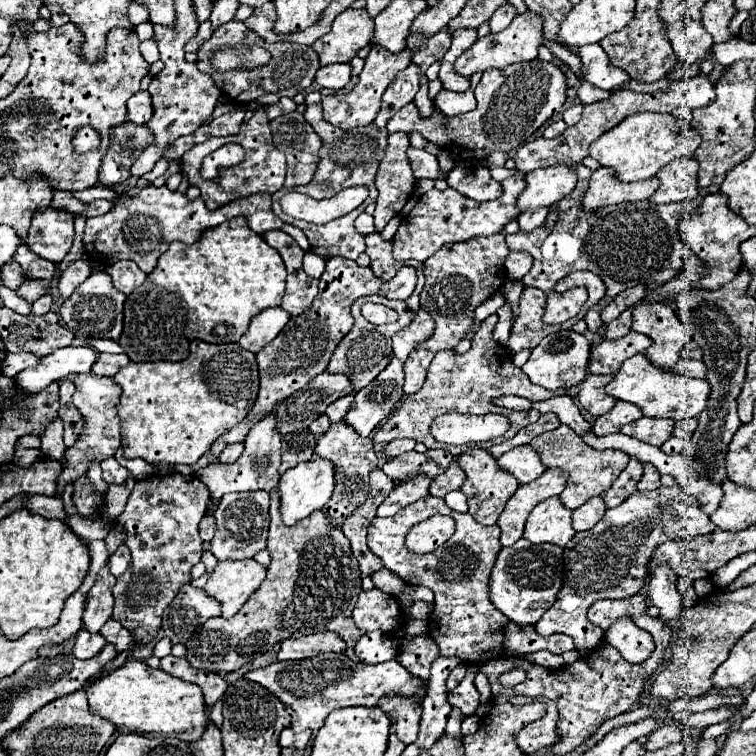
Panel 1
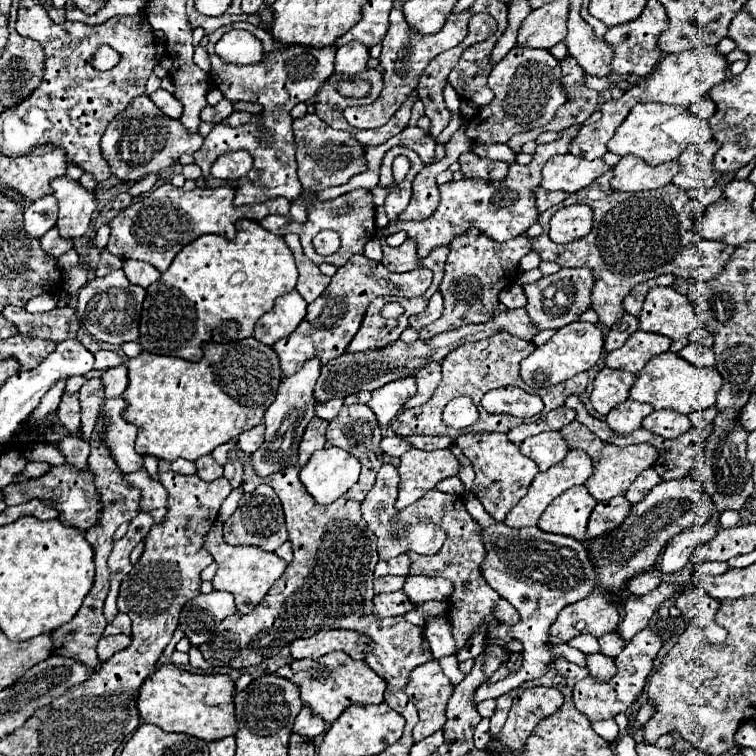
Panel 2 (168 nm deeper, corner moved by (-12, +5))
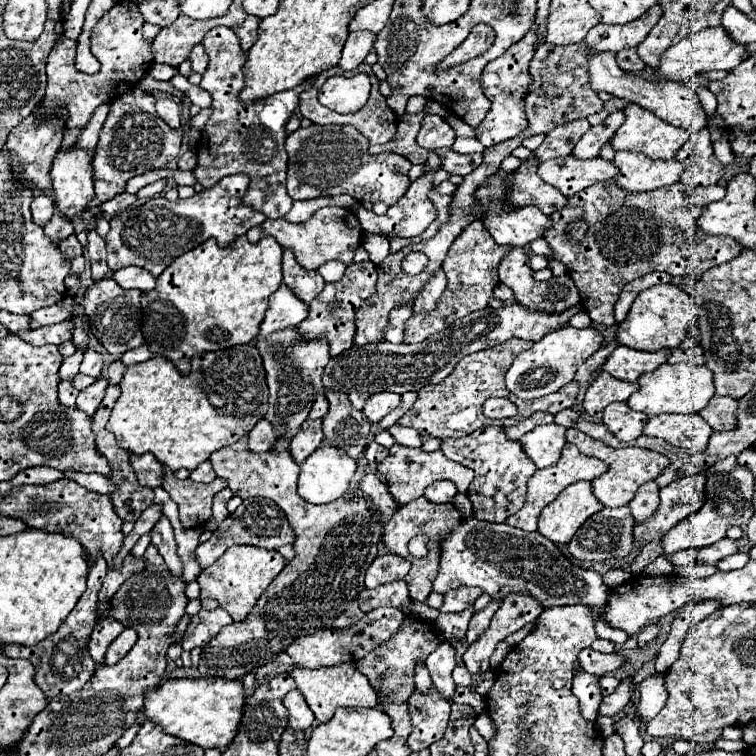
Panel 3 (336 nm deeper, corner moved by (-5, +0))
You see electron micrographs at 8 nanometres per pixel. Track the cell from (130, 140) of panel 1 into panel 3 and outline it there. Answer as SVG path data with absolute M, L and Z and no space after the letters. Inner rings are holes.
M133 89L121 99L111 103L111 111L103 123L99 143L93 159L93 183L95 183L95 199L99 205L107 199L119 195L125 183L153 169L165 167L169 161L179 157L181 153L181 129L171 129L165 121L159 119L155 111L155 95L145 93L141 89Z

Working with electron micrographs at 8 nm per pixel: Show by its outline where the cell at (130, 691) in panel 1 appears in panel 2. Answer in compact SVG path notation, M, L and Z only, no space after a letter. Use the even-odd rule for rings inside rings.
M164 664L154 674L146 678L138 696L138 710L144 722L156 724L164 732L184 732L200 740L212 742L224 736L234 736L238 732L236 712L234 712L234 680L228 674L192 674L174 664Z

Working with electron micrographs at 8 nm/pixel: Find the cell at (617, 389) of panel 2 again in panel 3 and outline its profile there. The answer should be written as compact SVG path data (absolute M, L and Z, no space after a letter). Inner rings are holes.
M607 371L597 373L597 377L589 383L585 399L583 399L585 413L595 419L601 419L601 413L609 403L627 401L629 395L633 395L637 391L637 387L639 387L637 383L619 381L613 375L609 375Z

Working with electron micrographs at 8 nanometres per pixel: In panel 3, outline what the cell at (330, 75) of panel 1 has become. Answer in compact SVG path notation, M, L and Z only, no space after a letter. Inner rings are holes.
M369 31L349 33L347 43L345 43L345 47L343 47L343 55L341 55L339 67L341 67L343 71L353 71L353 69L357 69L357 65L361 65L361 63L365 61L367 53L371 51L373 41L375 41L375 35L369 33Z

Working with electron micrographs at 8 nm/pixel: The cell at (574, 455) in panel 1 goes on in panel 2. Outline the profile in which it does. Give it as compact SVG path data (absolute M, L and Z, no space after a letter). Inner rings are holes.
M572 420L564 430L560 430L568 448L580 448L584 450L592 460L594 460L594 474L586 480L586 488L590 490L590 494L596 500L610 500L614 496L622 496L628 486L646 470L652 468L656 458L658 458L658 450L650 444L632 444L632 446L614 446L608 442L602 442L600 438L596 438L584 424Z

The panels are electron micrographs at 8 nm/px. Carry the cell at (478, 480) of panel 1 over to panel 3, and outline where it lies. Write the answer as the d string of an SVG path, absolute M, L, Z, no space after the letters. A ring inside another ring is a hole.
M481 427L471 435L445 439L441 443L441 451L447 455L447 459L475 471L475 479L467 491L467 497L473 503L473 517L489 523L503 523L509 515L517 513L523 507L527 493L525 483L535 475L537 467L523 453L519 441L507 439L503 427Z

